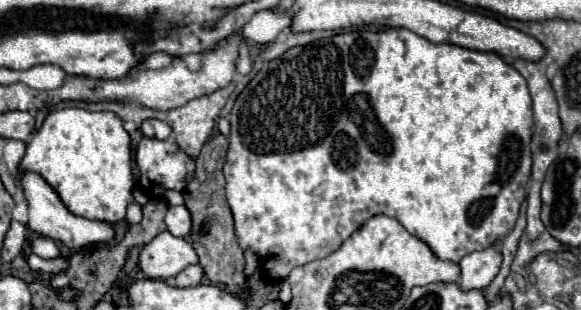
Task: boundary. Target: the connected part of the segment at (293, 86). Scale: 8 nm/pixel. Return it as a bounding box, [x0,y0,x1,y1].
[223,28,533,278]

